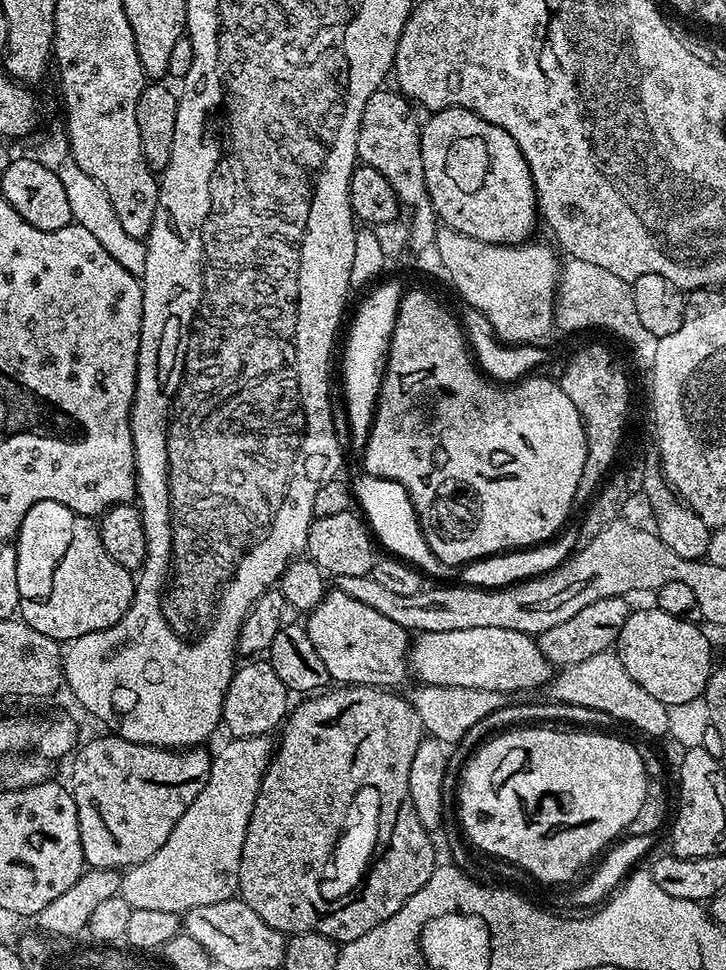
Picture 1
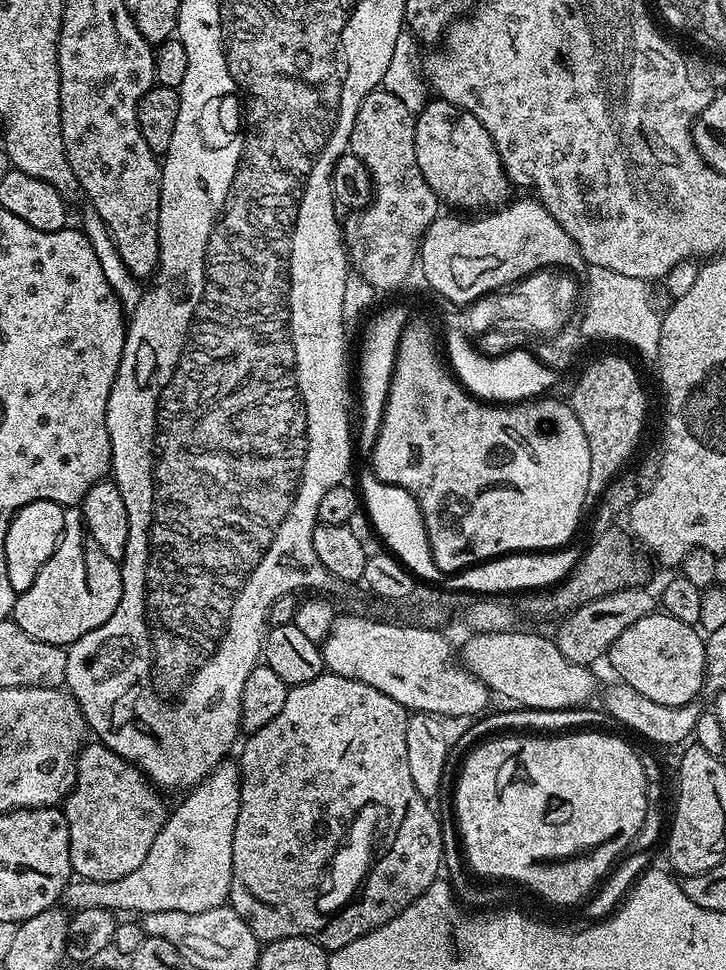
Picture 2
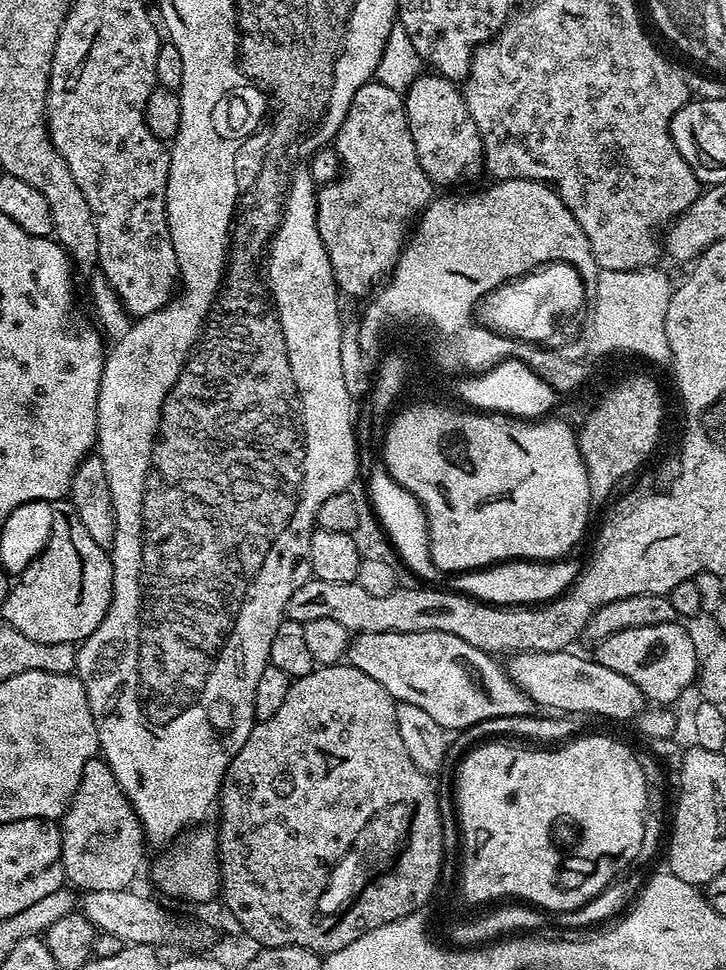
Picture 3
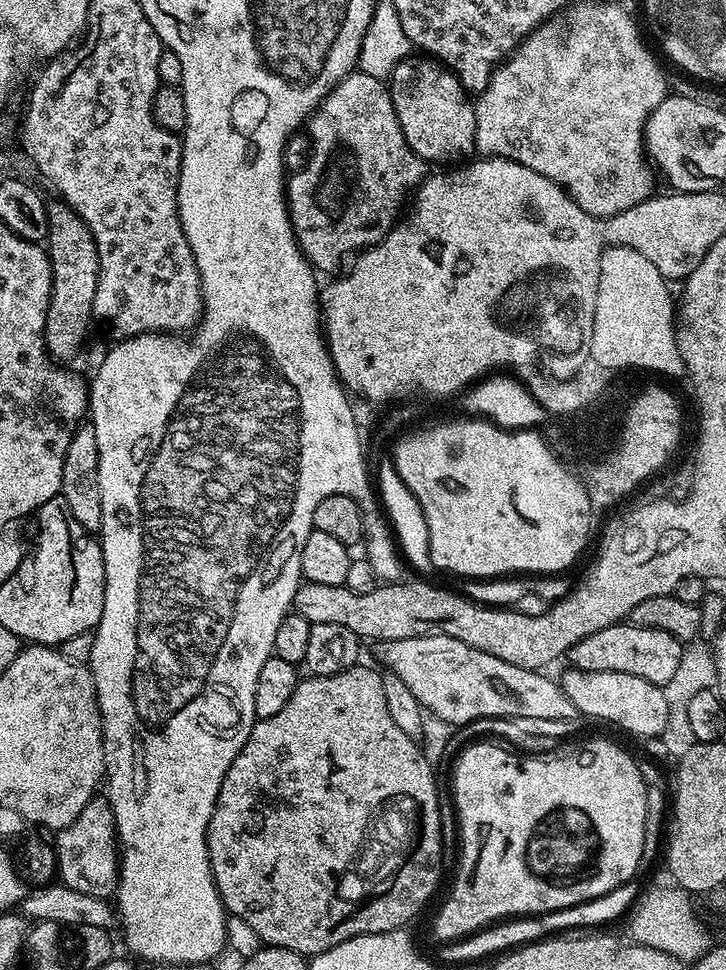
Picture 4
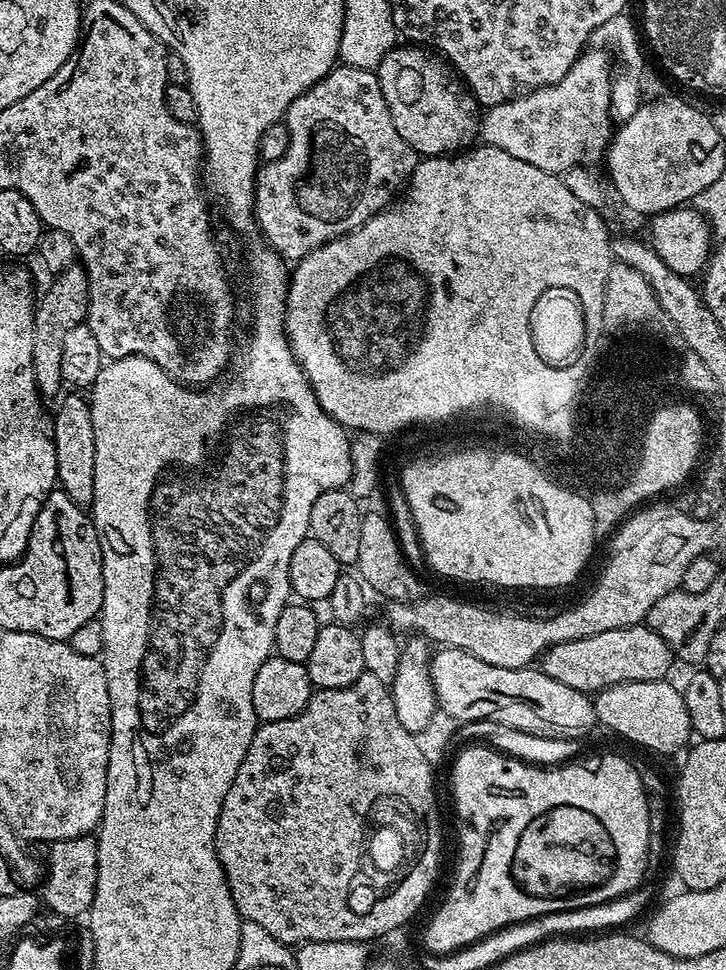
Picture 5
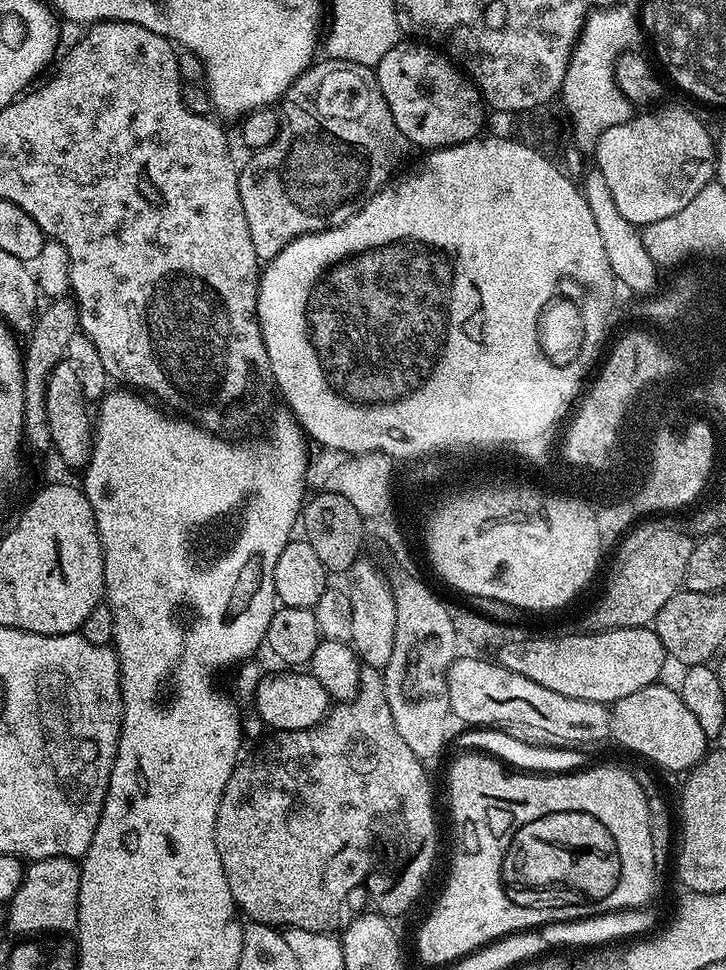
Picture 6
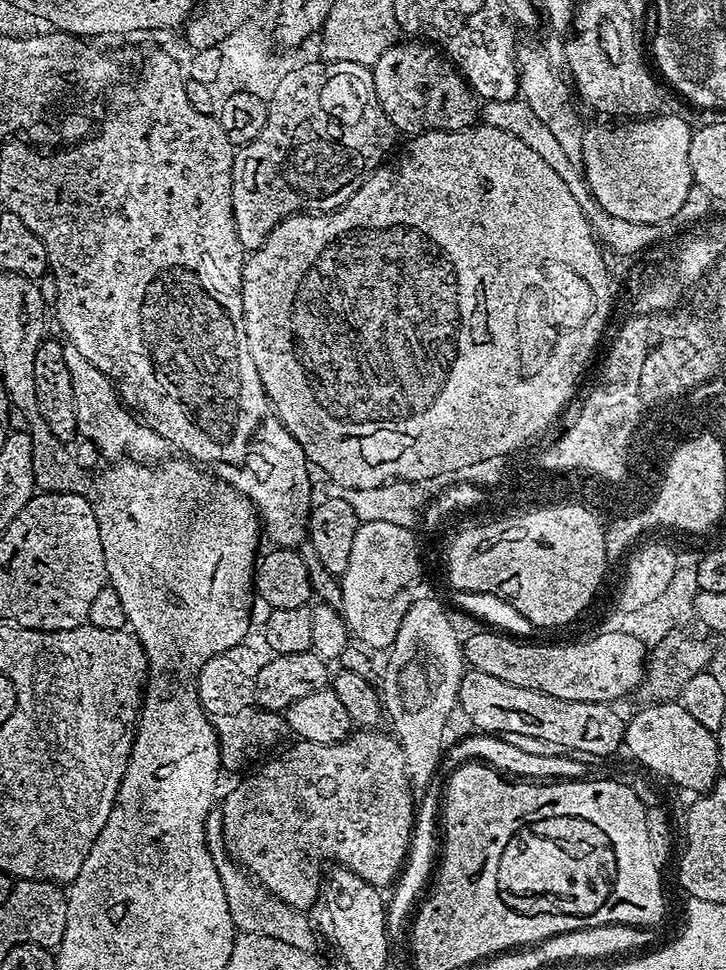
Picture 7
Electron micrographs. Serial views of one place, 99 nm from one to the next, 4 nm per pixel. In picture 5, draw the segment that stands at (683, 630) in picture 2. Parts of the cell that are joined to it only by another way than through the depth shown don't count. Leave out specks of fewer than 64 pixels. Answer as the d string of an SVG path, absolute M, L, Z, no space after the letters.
M647 626L623 628L622 630L606 630L606 634L590 634L590 638L578 638L574 642L562 642L548 649L542 657L542 671L550 674L558 682L566 686L574 686L574 690L582 690L595 694L609 684L624 684L627 680L662 680L668 675L668 669L674 664L674 653L658 634L654 634Z

